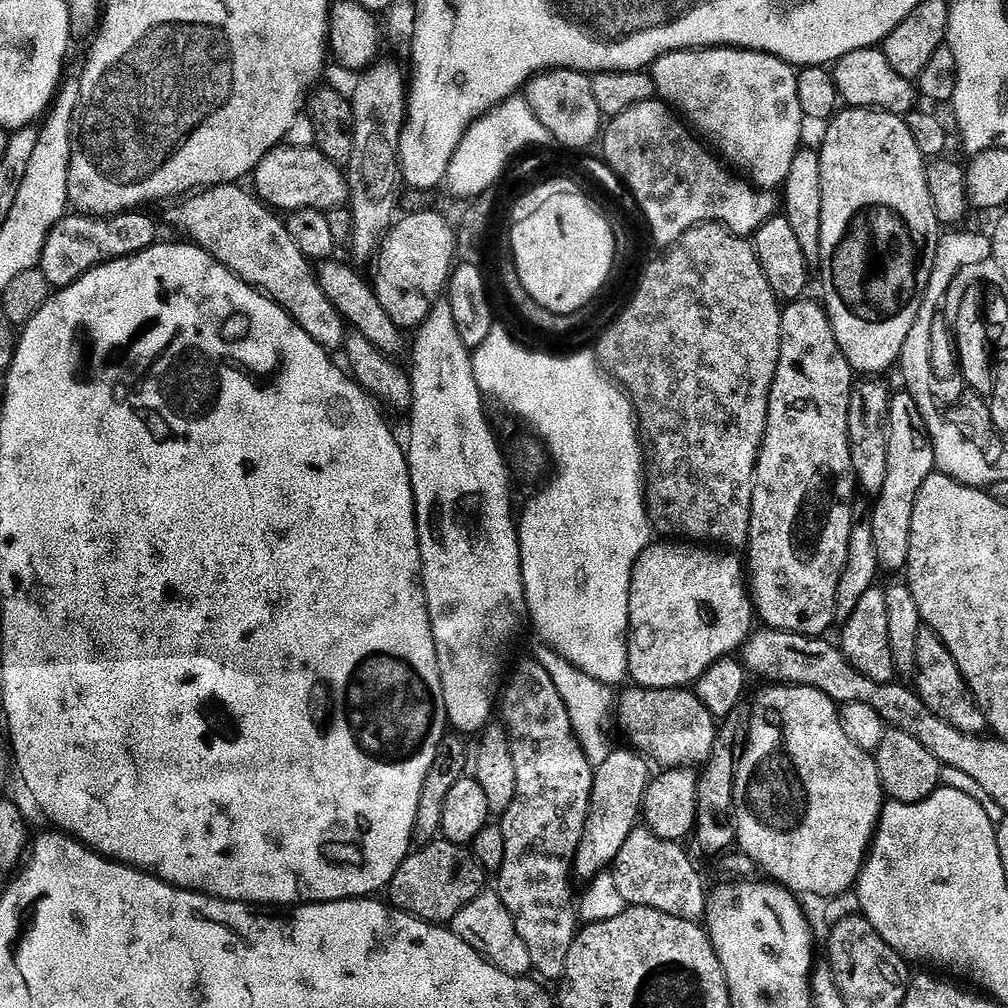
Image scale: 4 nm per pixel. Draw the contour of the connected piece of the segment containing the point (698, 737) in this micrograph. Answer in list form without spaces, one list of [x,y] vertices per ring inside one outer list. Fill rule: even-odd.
[[[628,686],[624,690],[621,696],[619,693],[614,716],[618,721],[618,728],[620,724],[625,738],[632,743],[629,745],[641,756],[647,758],[653,765],[661,764],[659,767],[664,770],[683,766],[703,766],[710,759],[714,750],[718,720],[710,714],[710,710],[706,710],[706,706],[702,706],[695,691],[688,688],[641,688],[639,686]]]

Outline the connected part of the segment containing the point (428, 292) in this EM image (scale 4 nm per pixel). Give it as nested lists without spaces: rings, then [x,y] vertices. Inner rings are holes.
[[[412,212],[405,220],[397,219],[380,241],[375,253],[376,277],[371,277],[370,283],[378,294],[378,302],[382,302],[382,310],[400,329],[419,328],[436,305],[440,284],[449,283],[458,256],[456,238],[453,225],[451,228],[438,213]]]

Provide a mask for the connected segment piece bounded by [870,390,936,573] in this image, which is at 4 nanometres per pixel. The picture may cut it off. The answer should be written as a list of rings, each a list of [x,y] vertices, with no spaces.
[[[907,390],[893,395],[888,401],[888,453],[886,454],[886,486],[882,494],[875,497],[876,509],[870,513],[874,530],[874,550],[878,550],[878,562],[887,572],[903,573],[910,558],[910,526],[914,522],[914,506],[918,494],[936,468],[936,452],[932,448],[932,437],[918,410],[918,402]]]

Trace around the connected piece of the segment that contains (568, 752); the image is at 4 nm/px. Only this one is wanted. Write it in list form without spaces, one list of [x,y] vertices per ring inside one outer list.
[[[534,658],[522,661],[514,672],[515,668],[502,688],[502,724],[508,729],[508,737],[512,740],[518,794],[514,794],[510,810],[506,810],[498,824],[506,838],[506,858],[498,873],[498,891],[506,910],[510,910],[514,918],[518,934],[522,934],[522,942],[526,942],[526,950],[530,950],[532,972],[541,981],[558,982],[564,976],[566,958],[578,931],[578,912],[574,907],[574,898],[572,902],[572,884],[578,842],[588,817],[594,765],[589,762],[588,755],[578,742],[566,702],[562,702],[562,694],[558,694],[554,678],[550,678],[550,674],[546,674],[546,670],[542,670]]]

